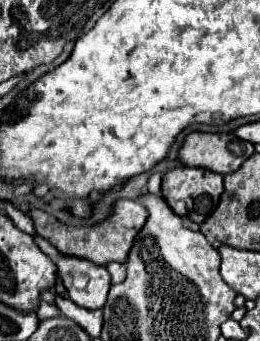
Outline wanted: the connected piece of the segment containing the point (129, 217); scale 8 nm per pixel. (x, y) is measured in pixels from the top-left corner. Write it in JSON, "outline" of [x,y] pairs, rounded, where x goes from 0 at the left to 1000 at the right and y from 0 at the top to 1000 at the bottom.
{"outline":[[[458,587],[450,604],[442,604],[435,633],[412,639],[404,651],[388,651],[388,657],[365,657],[365,663],[250,663],[227,645],[212,645],[204,633],[173,628],[165,616],[119,616],[112,633],[135,651],[142,686],[181,698],[235,745],[335,757],[365,774],[404,780],[419,768],[481,774],[519,692],[535,686],[535,674],[565,651],[565,610],[550,610],[550,598],[527,592],[527,587]]]}

